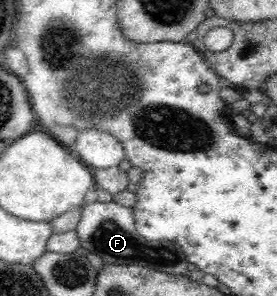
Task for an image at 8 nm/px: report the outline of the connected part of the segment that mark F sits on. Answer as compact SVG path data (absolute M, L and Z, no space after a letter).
M91 202L80 208L79 220L74 228L78 236L79 246L88 254L101 258L104 265L134 265L169 275L187 276L189 265L180 246L167 240L147 240L136 231L131 208L116 202Z

